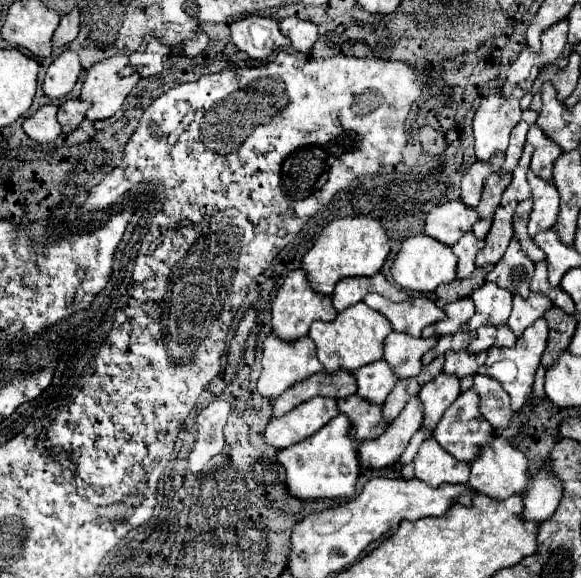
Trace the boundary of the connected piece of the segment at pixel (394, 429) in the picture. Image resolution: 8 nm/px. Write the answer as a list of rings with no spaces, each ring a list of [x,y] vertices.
[[[414,396],[410,398],[410,404],[406,404],[402,414],[386,428],[386,432],[378,440],[368,440],[356,446],[362,468],[380,470],[390,464],[396,464],[420,424],[422,406],[418,404],[418,396]]]

